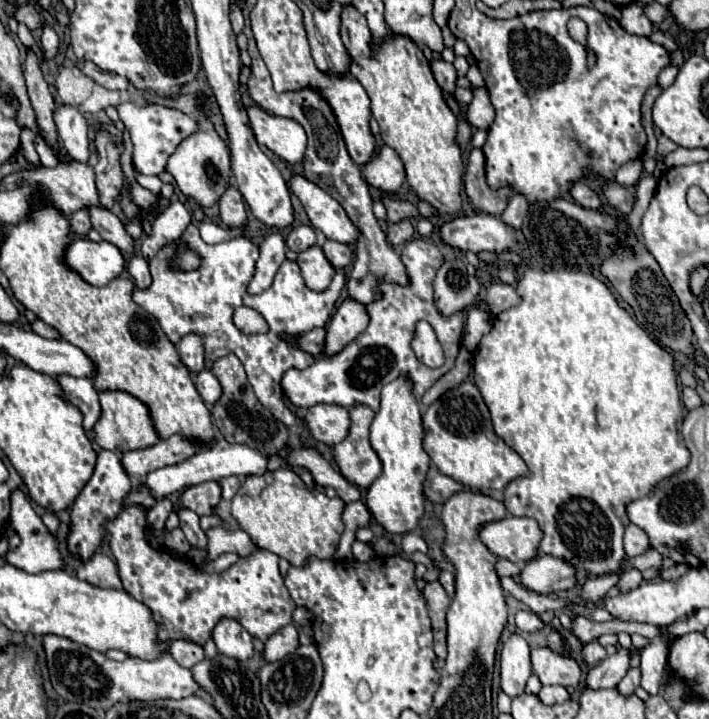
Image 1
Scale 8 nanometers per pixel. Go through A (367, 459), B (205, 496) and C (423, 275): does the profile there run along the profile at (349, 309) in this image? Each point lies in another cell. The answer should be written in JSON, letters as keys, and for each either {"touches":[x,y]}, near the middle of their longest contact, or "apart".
{"A":"apart","B":"apart","C":{"touches":[357,335]}}

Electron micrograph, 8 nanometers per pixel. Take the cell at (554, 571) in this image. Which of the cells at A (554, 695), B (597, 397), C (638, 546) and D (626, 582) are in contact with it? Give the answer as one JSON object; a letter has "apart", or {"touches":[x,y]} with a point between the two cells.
{"A":"apart","B":{"touches":[563,558]},"C":"apart","D":"apart"}

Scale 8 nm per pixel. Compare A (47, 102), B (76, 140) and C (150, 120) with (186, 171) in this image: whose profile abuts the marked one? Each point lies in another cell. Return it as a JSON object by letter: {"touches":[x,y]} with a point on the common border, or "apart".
{"A":"apart","B":"apart","C":{"touches":[181,141]}}

